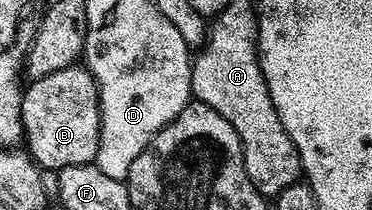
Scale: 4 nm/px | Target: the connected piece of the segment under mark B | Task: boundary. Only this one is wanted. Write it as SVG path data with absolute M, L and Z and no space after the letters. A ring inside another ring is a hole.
M85 66L56 69L48 77L33 80L22 97L25 150L39 168L59 172L68 165L94 163L98 158L102 114L98 104L98 83Z

